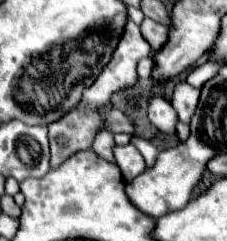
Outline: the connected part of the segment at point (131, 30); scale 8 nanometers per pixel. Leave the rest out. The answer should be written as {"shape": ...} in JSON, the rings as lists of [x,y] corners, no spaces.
{"shape":[[[127,21],[123,39],[119,41],[111,63],[107,63],[107,67],[101,71],[99,79],[87,87],[87,91],[83,91],[83,103],[79,103],[81,107],[87,109],[97,109],[105,103],[109,103],[111,95],[133,87],[139,79],[137,75],[137,63],[139,59],[147,57],[151,53],[149,43],[143,39],[139,27],[133,21]]]}

